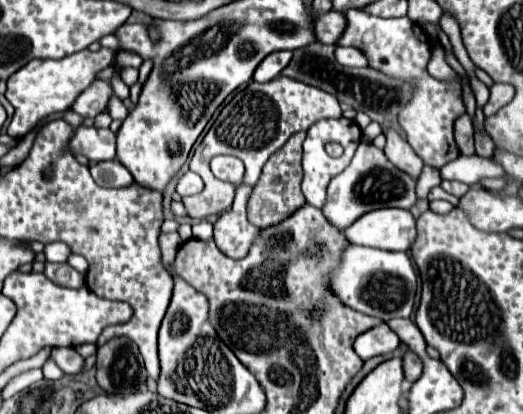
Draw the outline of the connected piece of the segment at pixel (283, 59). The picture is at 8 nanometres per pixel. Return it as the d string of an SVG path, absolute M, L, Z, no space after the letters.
M274 52L274 54L268 54L260 64L258 64L258 70L254 72L252 80L256 82L266 82L266 80L272 80L276 76L280 76L280 72L288 66L292 58L292 52Z

